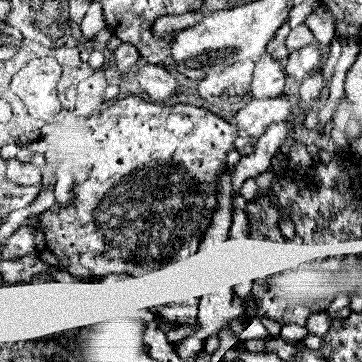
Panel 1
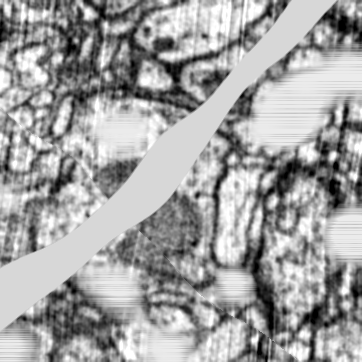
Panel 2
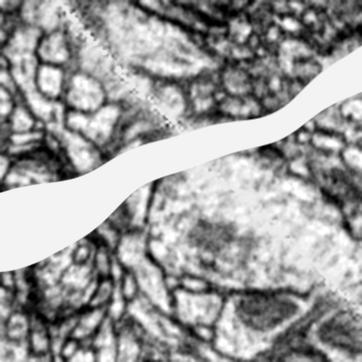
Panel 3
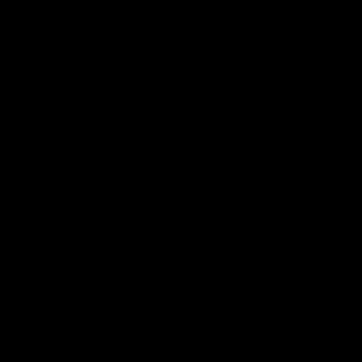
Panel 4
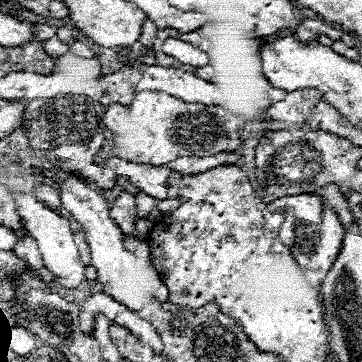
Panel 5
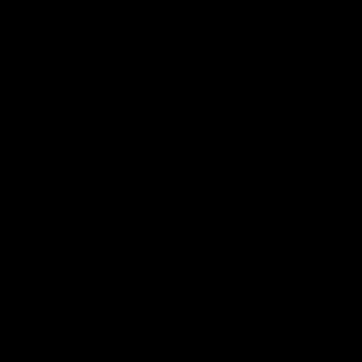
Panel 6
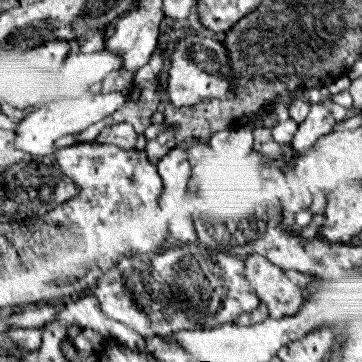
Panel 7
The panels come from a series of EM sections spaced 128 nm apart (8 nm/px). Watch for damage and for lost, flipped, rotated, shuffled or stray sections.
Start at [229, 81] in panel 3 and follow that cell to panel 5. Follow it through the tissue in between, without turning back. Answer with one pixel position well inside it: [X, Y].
[141, 248]

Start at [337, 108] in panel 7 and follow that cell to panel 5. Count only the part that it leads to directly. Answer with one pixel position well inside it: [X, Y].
[54, 45]

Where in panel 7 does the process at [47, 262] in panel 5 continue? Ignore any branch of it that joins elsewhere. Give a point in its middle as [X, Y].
[80, 71]

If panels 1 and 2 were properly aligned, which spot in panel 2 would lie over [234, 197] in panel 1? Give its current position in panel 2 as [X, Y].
[243, 213]

